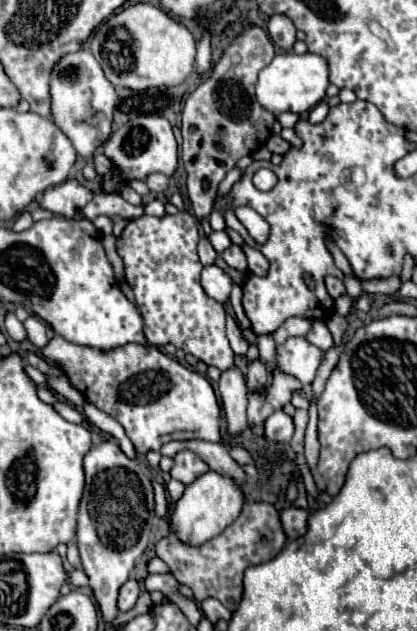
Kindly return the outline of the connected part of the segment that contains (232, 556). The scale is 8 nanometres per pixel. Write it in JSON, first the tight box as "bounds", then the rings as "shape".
{"bounds":[157,501,287,611],"shape":[[[259,501],[259,503],[245,503],[241,515],[221,535],[209,539],[199,547],[183,545],[181,541],[177,541],[173,533],[167,535],[157,543],[157,557],[161,557],[169,565],[173,577],[181,585],[193,589],[195,601],[213,597],[219,599],[229,611],[235,611],[243,597],[243,571],[251,565],[261,565],[265,561],[271,561],[283,549],[285,541],[287,537],[281,527],[279,513],[271,503]]]}

